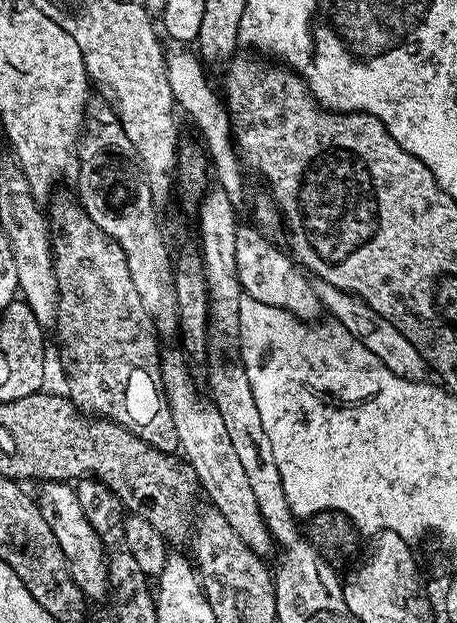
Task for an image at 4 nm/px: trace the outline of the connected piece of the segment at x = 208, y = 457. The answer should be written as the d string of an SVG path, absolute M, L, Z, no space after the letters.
M165 352L160 363L164 376L164 393L168 396L168 406L174 415L174 431L178 431L179 452L192 470L195 484L204 488L210 505L226 517L238 538L259 555L267 555L274 549L272 532L268 530L267 523L258 511L258 501L254 499L246 471L242 471L238 451L234 451L234 443L230 443L226 423L222 423L222 415L211 400L204 398L203 401L200 398L200 393L184 366L185 354L180 353Z

